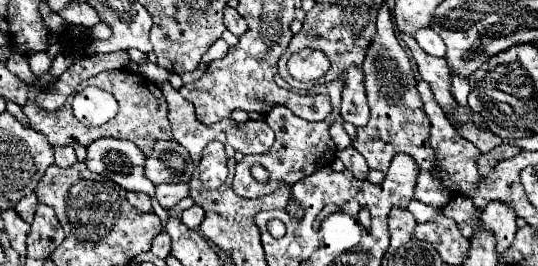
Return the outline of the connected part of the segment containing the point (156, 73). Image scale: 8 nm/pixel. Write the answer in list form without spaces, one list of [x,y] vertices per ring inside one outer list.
[[[145,62],[145,64],[141,64],[141,66],[139,66],[139,72],[145,74],[145,78],[149,78],[149,80],[155,82],[155,84],[169,82],[169,76],[171,76],[171,72],[163,70],[161,66],[157,66],[157,64],[153,64],[153,62]]]

